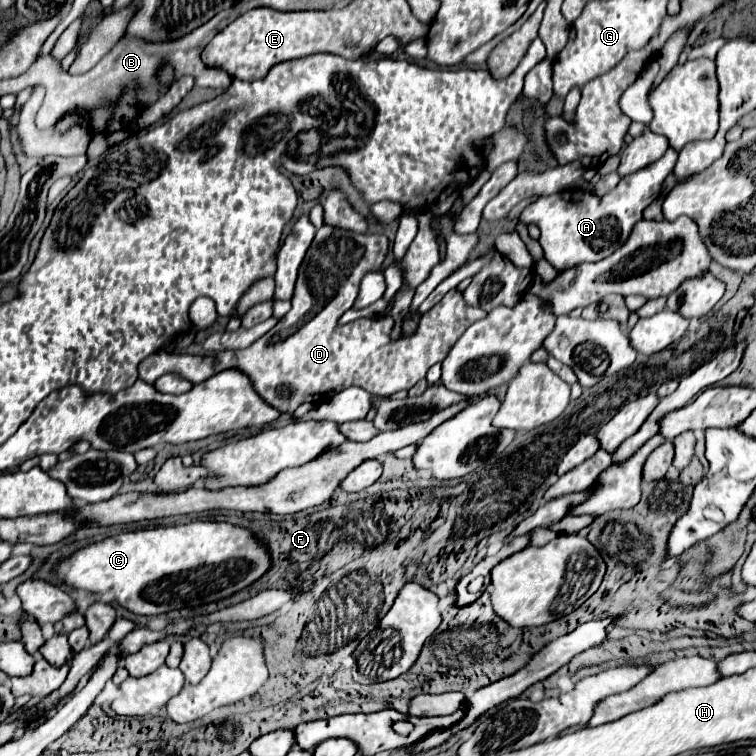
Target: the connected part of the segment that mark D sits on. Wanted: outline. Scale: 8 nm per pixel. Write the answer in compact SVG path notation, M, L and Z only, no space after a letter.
M323 225L299 267L291 311L279 319L269 333L241 351L221 351L211 355L157 351L139 364L138 378L153 384L164 374L164 368L169 368L171 373L181 375L197 385L223 369L235 367L247 373L255 383L255 391L281 413L293 413L305 401L321 403L327 395L331 397L347 387L361 387L379 397L389 397L401 389L411 389L427 375L431 365L447 357L449 349L463 335L463 331L487 313L467 305L461 291L453 289L447 293L447 301L439 301L427 313L405 317L399 339L390 337L395 326L395 319L391 315L357 319L337 327L337 319L345 313L345 309L351 309L363 275L381 269L387 243L389 241L383 234L353 233Z

